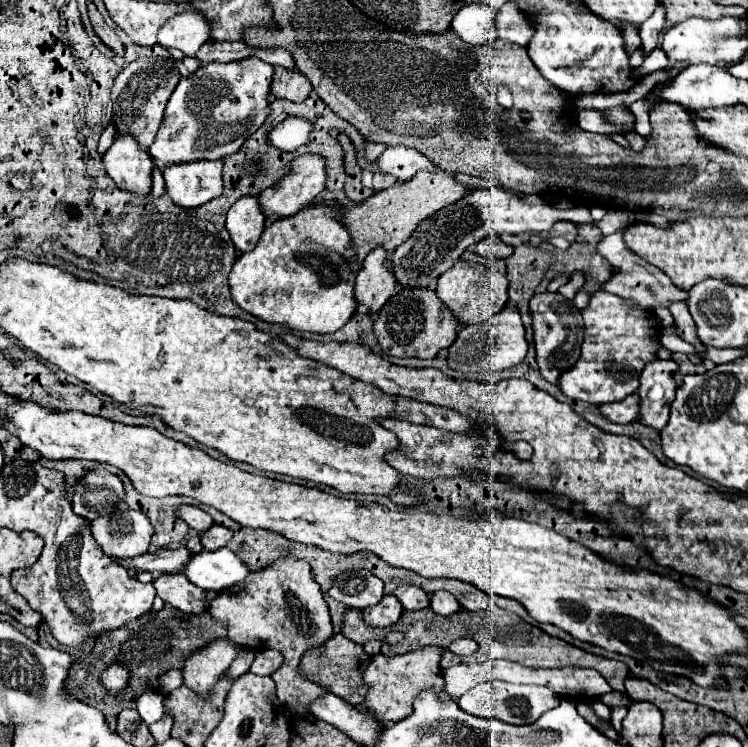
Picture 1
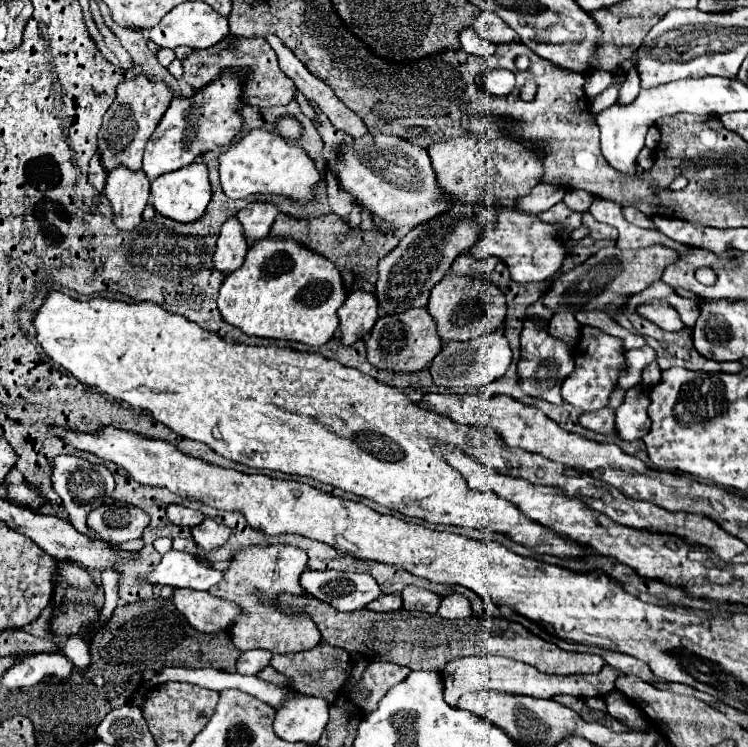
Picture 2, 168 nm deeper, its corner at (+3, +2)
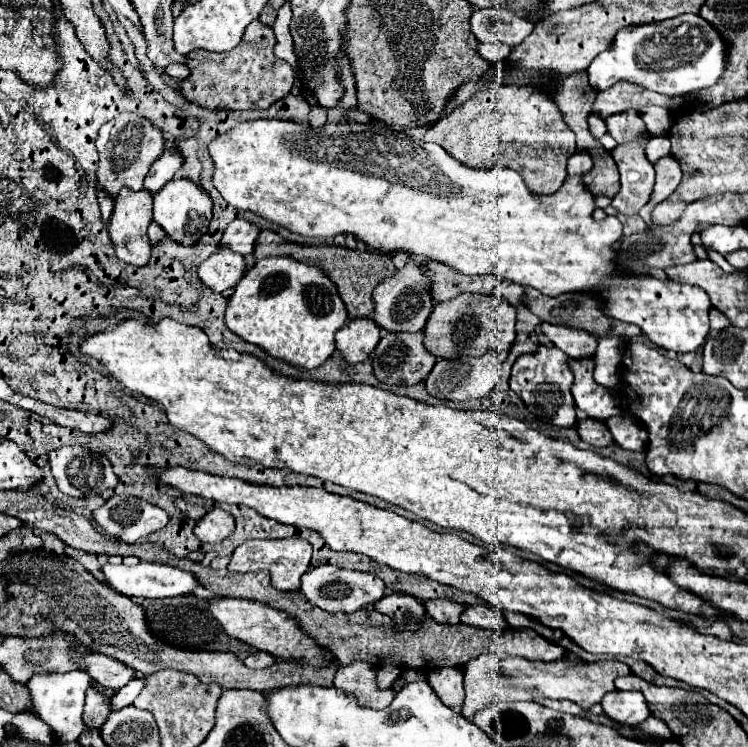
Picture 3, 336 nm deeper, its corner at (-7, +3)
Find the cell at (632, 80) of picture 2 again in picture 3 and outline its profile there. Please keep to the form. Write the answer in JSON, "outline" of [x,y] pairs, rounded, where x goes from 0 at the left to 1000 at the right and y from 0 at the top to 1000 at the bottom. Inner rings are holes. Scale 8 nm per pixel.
{"outline":[[[837,147],[837,150],[829,150],[824,155],[810,158],[810,171],[813,171],[813,179],[826,193],[837,193],[837,190],[856,185],[866,177],[864,166],[858,163],[853,150],[848,150],[848,147]]]}

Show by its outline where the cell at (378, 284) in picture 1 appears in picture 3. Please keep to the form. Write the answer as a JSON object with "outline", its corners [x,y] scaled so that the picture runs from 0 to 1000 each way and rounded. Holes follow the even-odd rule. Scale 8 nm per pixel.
{"outline":[[[495,426],[465,428],[465,436],[449,444],[449,469],[465,487],[487,485],[508,458],[508,439]]]}

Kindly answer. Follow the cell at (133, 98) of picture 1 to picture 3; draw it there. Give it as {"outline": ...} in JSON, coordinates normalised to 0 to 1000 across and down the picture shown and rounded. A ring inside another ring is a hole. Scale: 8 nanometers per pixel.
{"outline":[[[163,155],[155,166],[142,163],[134,171],[134,179],[128,185],[128,201],[134,209],[128,228],[128,249],[155,265],[163,252],[190,254],[190,244],[203,217],[211,214],[211,209],[219,203],[219,179],[214,171],[206,171],[195,158]]]}

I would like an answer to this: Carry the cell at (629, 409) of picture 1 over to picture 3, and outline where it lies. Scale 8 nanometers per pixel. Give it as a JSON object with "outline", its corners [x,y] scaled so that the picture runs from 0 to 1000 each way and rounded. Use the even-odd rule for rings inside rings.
{"outline":[[[783,560],[783,562],[775,562],[775,565],[773,565],[770,576],[773,576],[775,589],[781,589],[781,592],[786,592],[786,594],[791,594],[791,597],[807,600],[807,597],[816,597],[816,594],[818,594],[818,584],[816,584],[813,573],[807,570],[807,565]]]}

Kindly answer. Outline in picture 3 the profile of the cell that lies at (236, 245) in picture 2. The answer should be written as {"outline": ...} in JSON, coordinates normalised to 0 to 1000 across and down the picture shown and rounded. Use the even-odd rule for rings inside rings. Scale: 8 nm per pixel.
{"outline":[[[307,332],[289,335],[281,345],[275,345],[265,356],[265,372],[273,383],[278,383],[283,391],[299,391],[302,386],[310,386],[318,380],[318,375],[329,364],[329,351],[321,340],[310,337]]]}

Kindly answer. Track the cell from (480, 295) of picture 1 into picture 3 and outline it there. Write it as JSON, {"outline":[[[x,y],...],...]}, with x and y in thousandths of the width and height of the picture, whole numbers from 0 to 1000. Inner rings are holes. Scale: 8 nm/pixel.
{"outline":[[[615,394],[602,404],[588,404],[578,415],[570,436],[567,436],[567,463],[583,479],[618,479],[618,477],[644,477],[652,469],[663,469],[666,474],[679,474],[690,452],[690,415],[674,402],[663,399],[660,394]]]}

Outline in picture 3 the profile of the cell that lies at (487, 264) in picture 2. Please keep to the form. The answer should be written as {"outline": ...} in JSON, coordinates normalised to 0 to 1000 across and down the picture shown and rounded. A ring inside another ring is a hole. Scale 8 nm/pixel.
{"outline":[[[580,348],[567,351],[564,364],[578,378],[575,388],[578,388],[580,404],[596,404],[620,391],[658,394],[668,378],[663,369],[620,369],[612,361]]]}

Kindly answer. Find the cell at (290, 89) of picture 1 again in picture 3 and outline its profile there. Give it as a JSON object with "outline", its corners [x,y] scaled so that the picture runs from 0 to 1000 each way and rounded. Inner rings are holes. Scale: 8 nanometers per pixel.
{"outline":[[[340,27],[332,32],[324,56],[307,70],[289,72],[259,67],[249,72],[249,86],[257,99],[241,112],[243,129],[278,147],[353,147],[364,142],[369,134],[388,126],[393,115],[393,91],[366,75],[366,59],[364,37]]]}

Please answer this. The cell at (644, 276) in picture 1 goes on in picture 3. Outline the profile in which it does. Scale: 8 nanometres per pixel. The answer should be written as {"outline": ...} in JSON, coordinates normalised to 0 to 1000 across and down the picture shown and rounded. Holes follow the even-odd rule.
{"outline":[[[952,412],[952,415],[949,415],[949,436],[952,436],[955,444],[963,444],[963,442],[968,442],[971,436],[976,436],[976,428],[973,428],[963,415]]]}

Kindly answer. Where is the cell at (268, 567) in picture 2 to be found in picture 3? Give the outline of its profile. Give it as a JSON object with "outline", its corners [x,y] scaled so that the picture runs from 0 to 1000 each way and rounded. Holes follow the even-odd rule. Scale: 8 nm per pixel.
{"outline":[[[404,720],[332,723],[313,736],[310,750],[305,755],[305,763],[320,767],[358,763],[364,768],[364,784],[366,787],[372,787],[372,790],[401,790],[401,774],[414,758],[414,744],[417,744],[417,731]]]}

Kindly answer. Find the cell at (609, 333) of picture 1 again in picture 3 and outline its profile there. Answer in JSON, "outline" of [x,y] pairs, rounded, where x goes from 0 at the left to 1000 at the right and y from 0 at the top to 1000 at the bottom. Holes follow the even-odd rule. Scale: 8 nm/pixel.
{"outline":[[[791,479],[762,482],[762,495],[767,501],[765,530],[770,538],[770,546],[783,552],[783,557],[794,562],[805,562],[805,565],[832,552],[826,527],[818,527],[813,519],[794,511],[791,506],[794,482]]]}

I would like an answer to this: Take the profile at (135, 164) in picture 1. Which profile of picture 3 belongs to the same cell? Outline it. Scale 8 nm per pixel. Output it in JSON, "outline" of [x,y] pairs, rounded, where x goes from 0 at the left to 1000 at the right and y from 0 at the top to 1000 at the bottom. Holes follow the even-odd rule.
{"outline":[[[163,252],[160,262],[152,268],[152,284],[144,297],[144,313],[152,327],[152,337],[163,351],[176,356],[195,356],[201,351],[201,324],[198,324],[198,303],[203,297],[203,260],[198,254],[176,257]]]}

